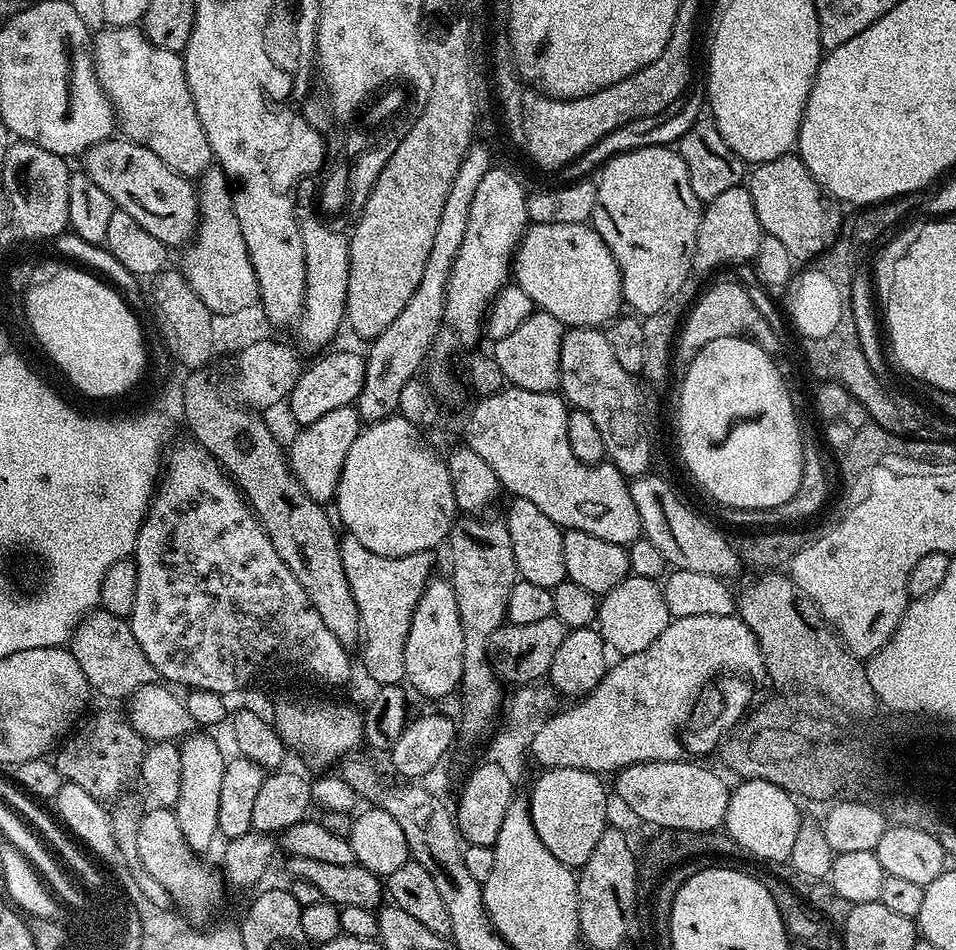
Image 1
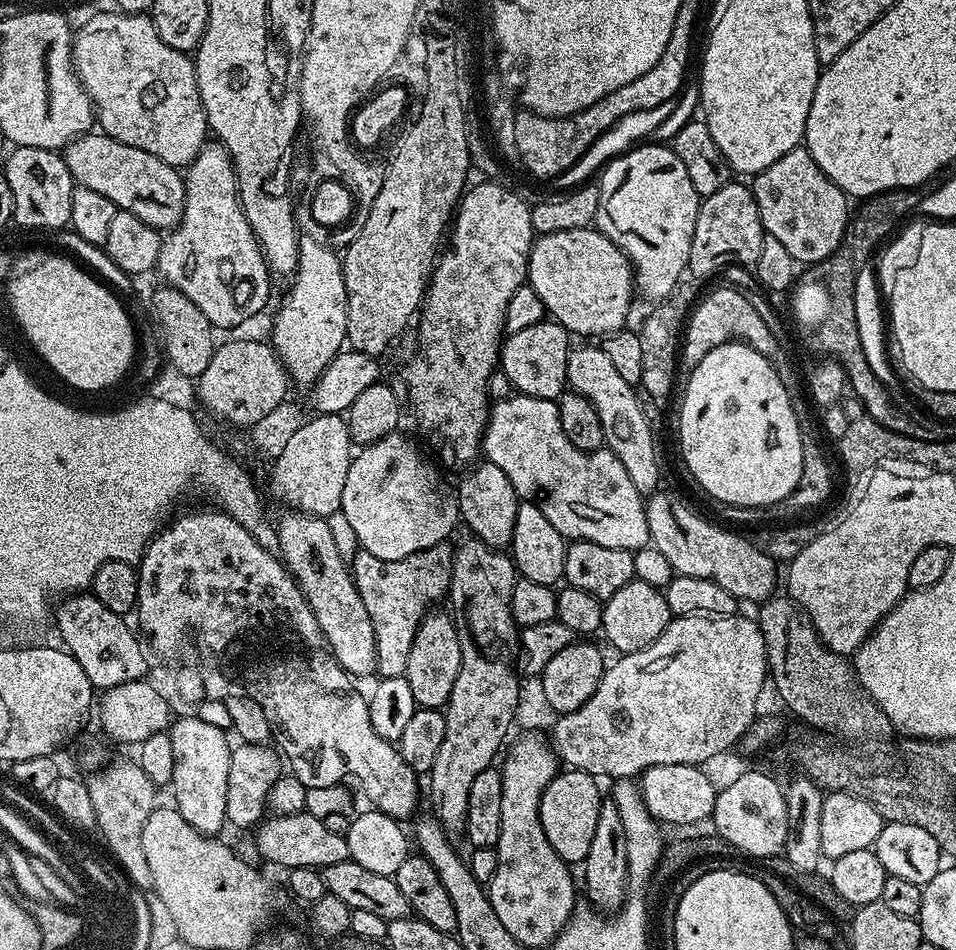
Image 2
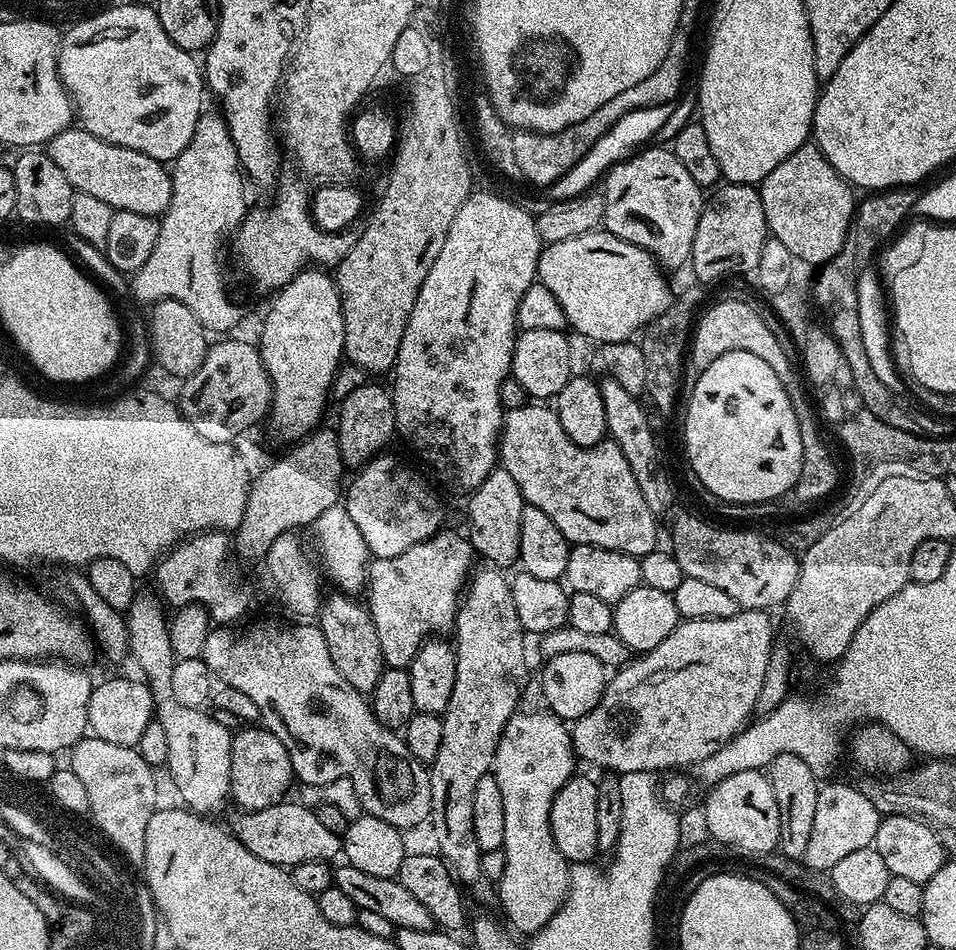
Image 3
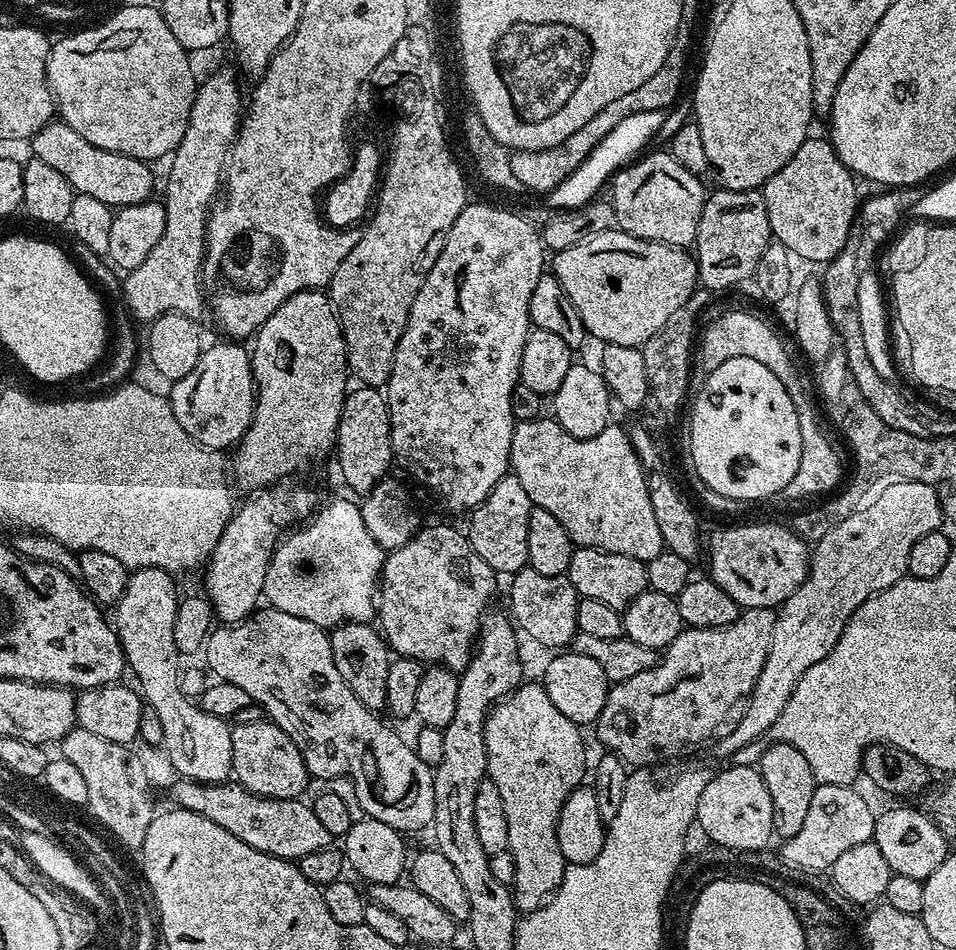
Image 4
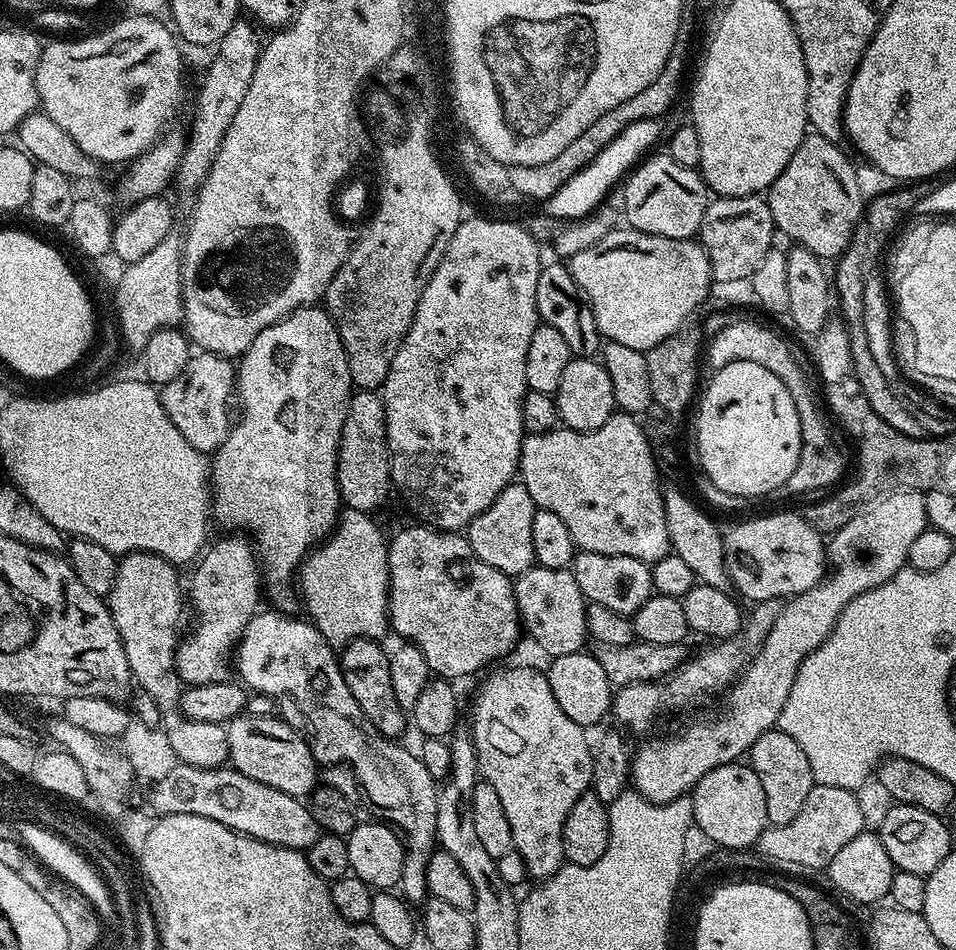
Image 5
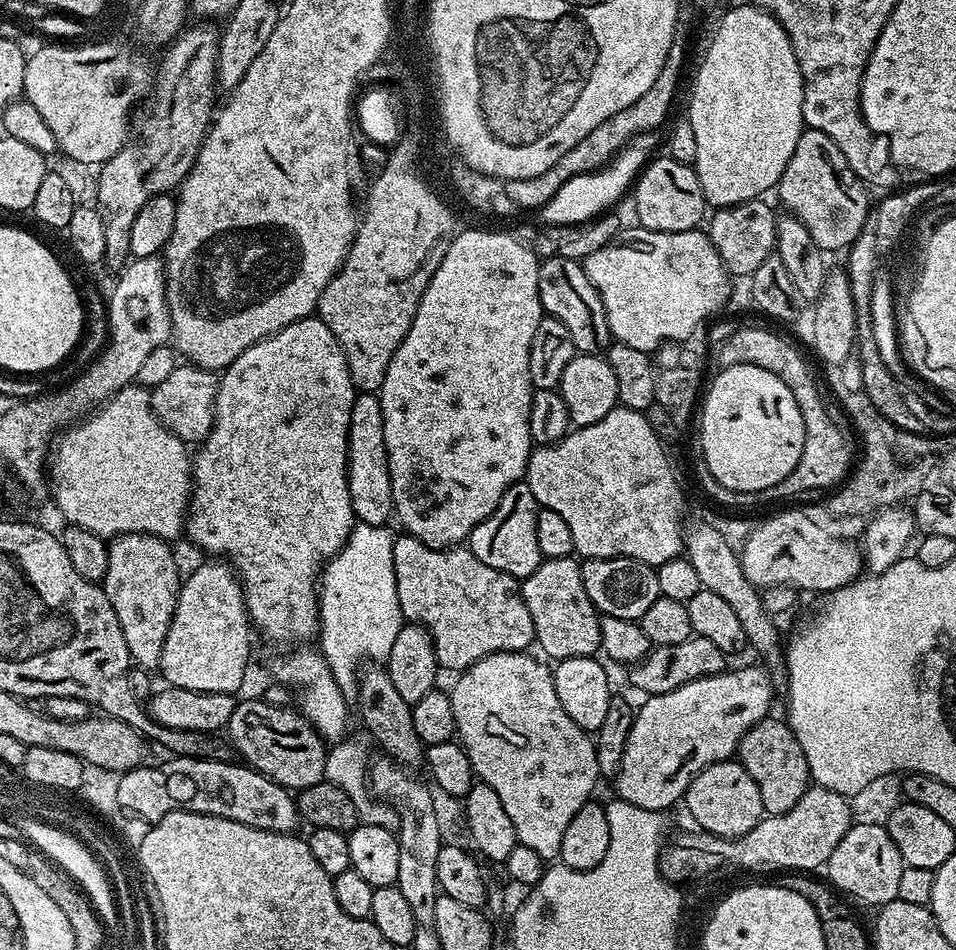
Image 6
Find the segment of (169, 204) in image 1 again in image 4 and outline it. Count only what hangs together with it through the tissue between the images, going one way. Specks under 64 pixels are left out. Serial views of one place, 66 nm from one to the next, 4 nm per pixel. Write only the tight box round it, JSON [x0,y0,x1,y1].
[30,122,152,209]

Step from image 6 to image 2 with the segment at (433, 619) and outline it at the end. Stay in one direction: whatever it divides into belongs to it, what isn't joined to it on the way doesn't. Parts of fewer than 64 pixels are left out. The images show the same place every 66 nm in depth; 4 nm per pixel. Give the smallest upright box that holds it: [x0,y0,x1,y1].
[350,543,453,677]

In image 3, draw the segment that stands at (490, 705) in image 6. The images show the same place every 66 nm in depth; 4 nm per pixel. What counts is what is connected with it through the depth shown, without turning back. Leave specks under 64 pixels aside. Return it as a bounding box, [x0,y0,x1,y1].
[491,710,578,934]

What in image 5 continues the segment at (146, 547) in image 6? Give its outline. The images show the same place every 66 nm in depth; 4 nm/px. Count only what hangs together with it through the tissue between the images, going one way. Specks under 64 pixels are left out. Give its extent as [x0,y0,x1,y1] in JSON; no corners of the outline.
[106,552,228,768]

